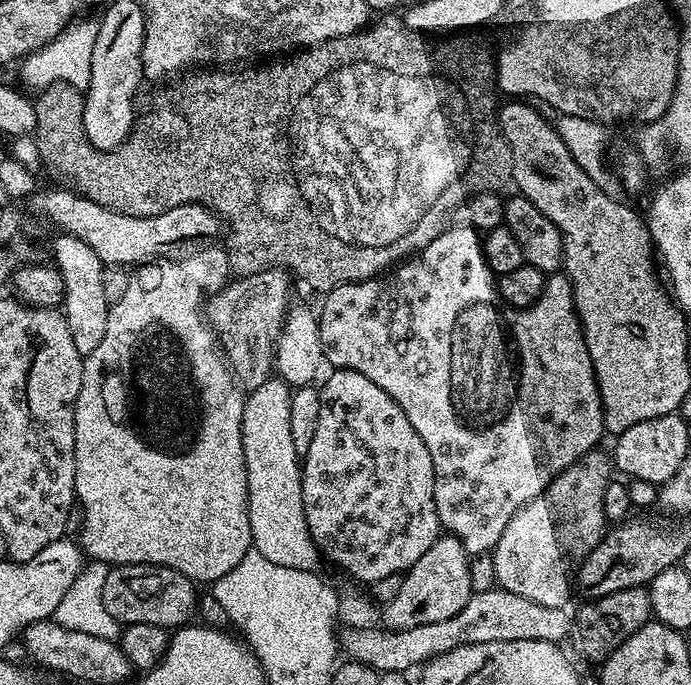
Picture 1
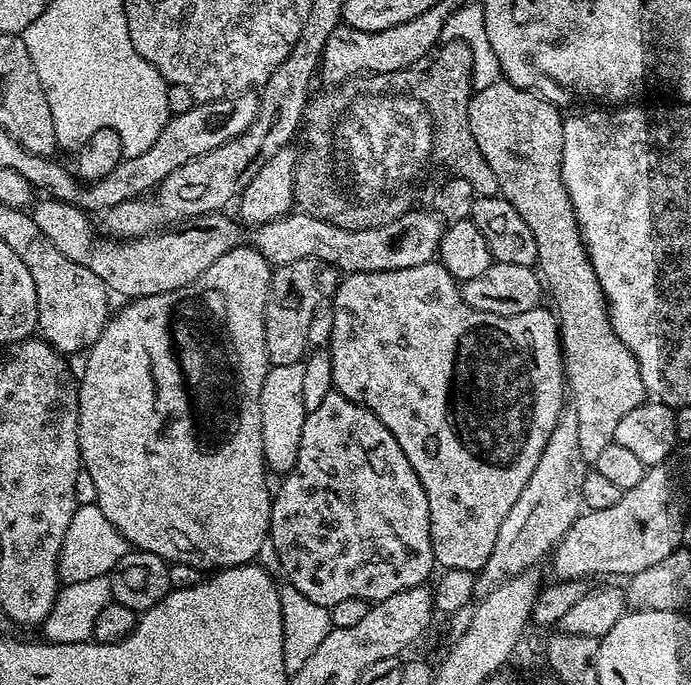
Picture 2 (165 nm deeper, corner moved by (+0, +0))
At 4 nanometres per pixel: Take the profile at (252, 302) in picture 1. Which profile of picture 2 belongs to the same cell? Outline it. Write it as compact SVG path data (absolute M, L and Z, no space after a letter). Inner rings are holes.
M298 259L277 265L264 315L268 358L271 365L299 363L307 353L306 344L318 308L329 303L339 287L340 274L335 266L318 259ZM306 350L306 351L305 351Z

